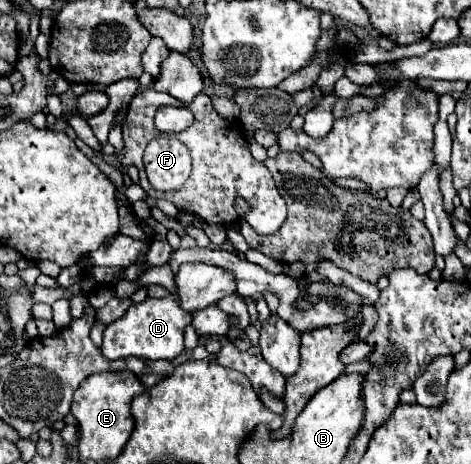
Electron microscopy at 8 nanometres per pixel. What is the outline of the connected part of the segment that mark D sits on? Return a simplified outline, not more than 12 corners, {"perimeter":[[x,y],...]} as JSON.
{"perimeter":[[166,298],[106,326],[102,354],[174,360],[192,312]]}

